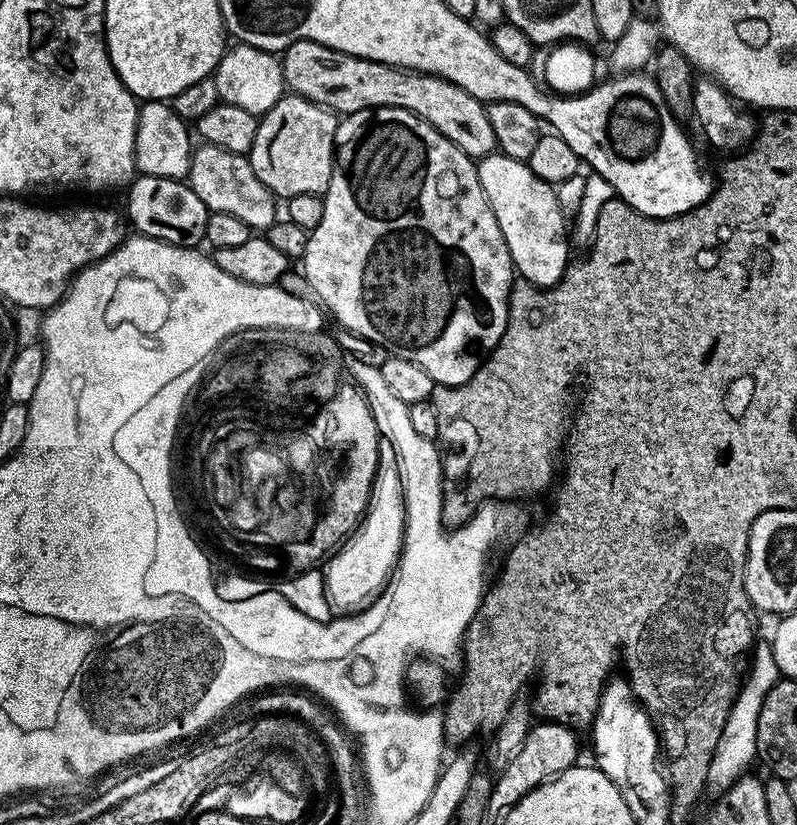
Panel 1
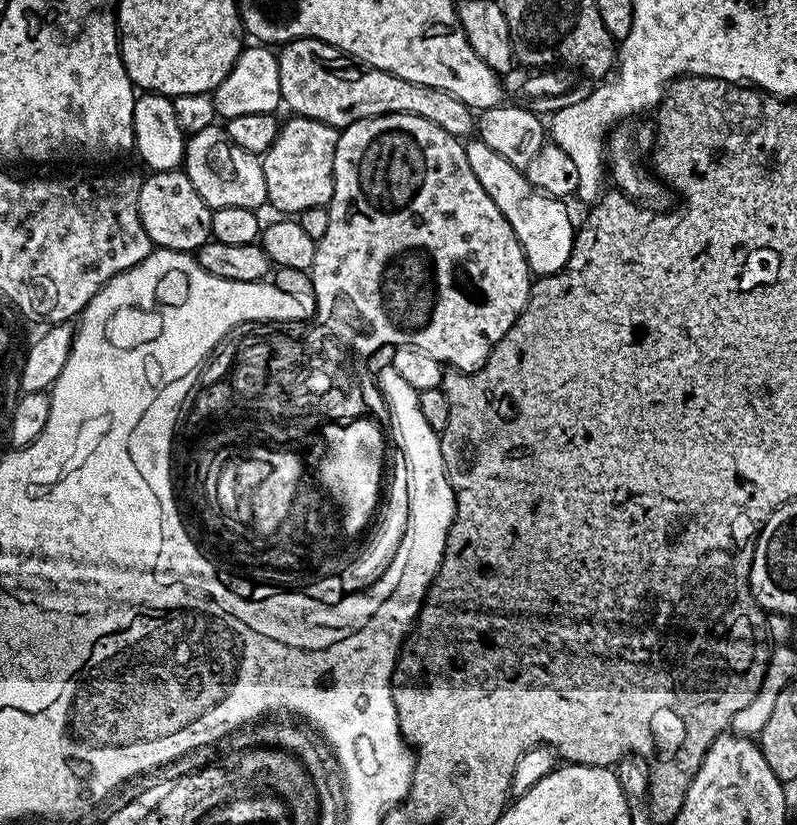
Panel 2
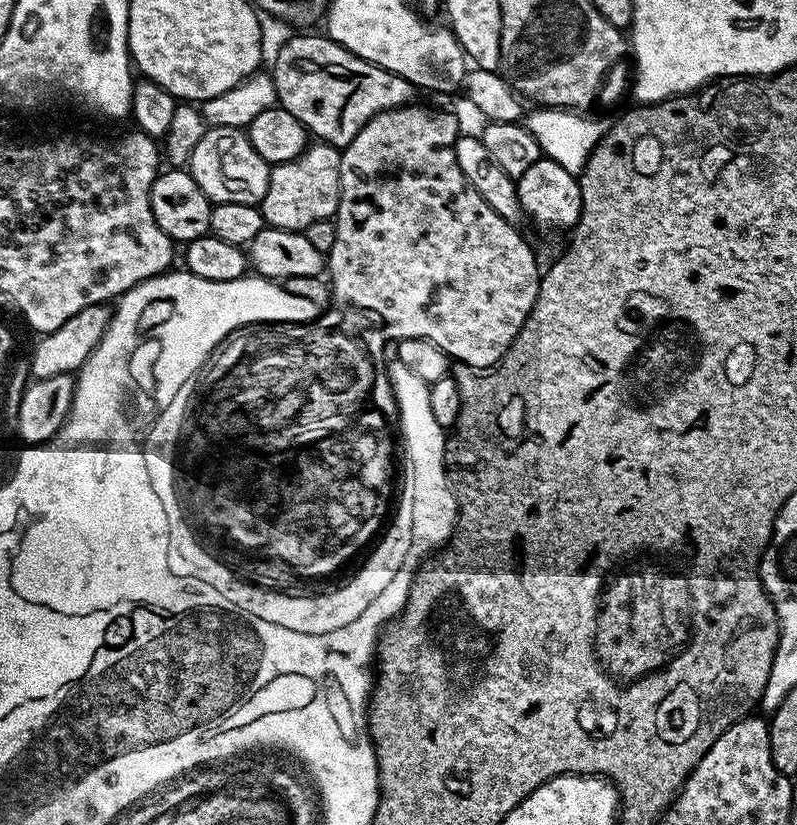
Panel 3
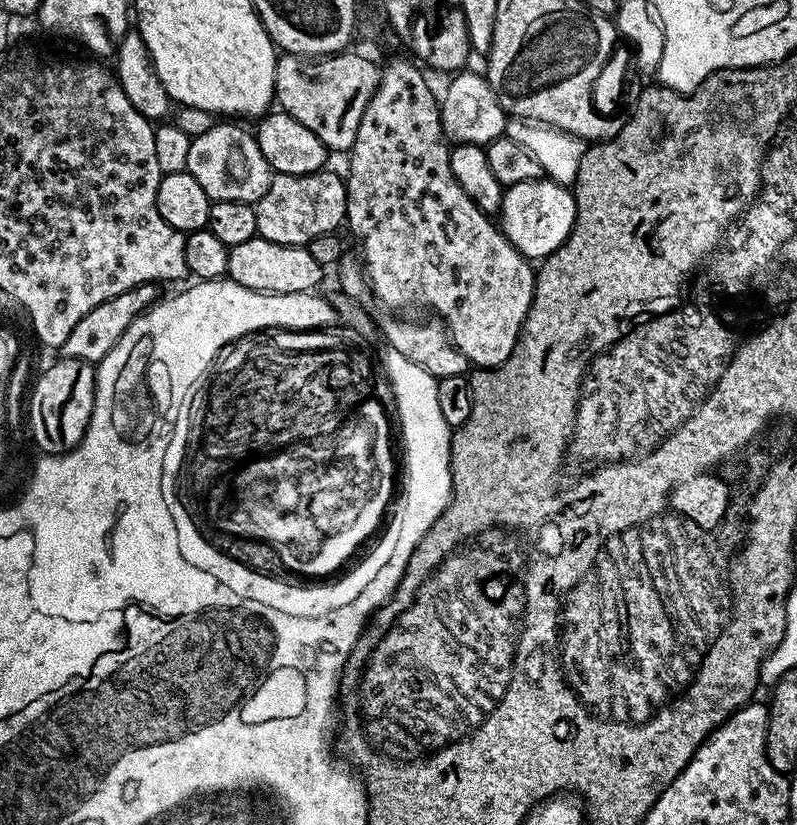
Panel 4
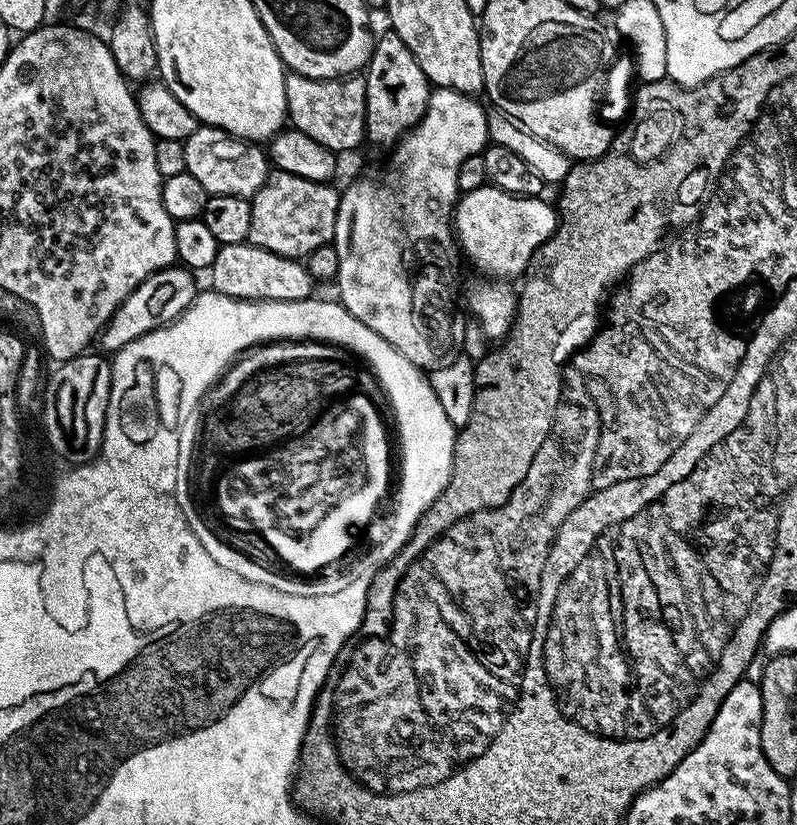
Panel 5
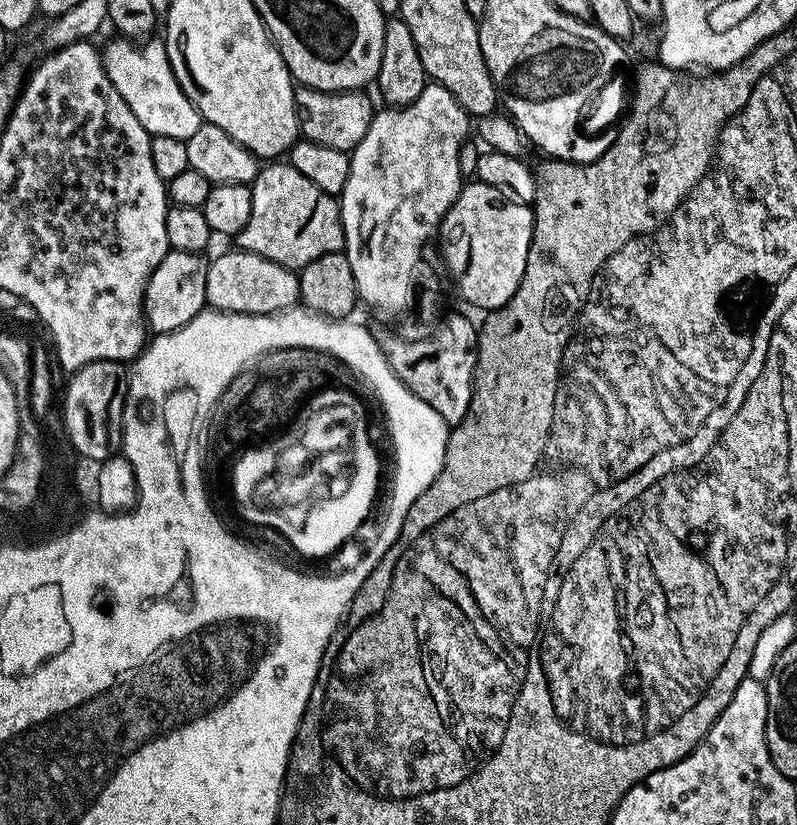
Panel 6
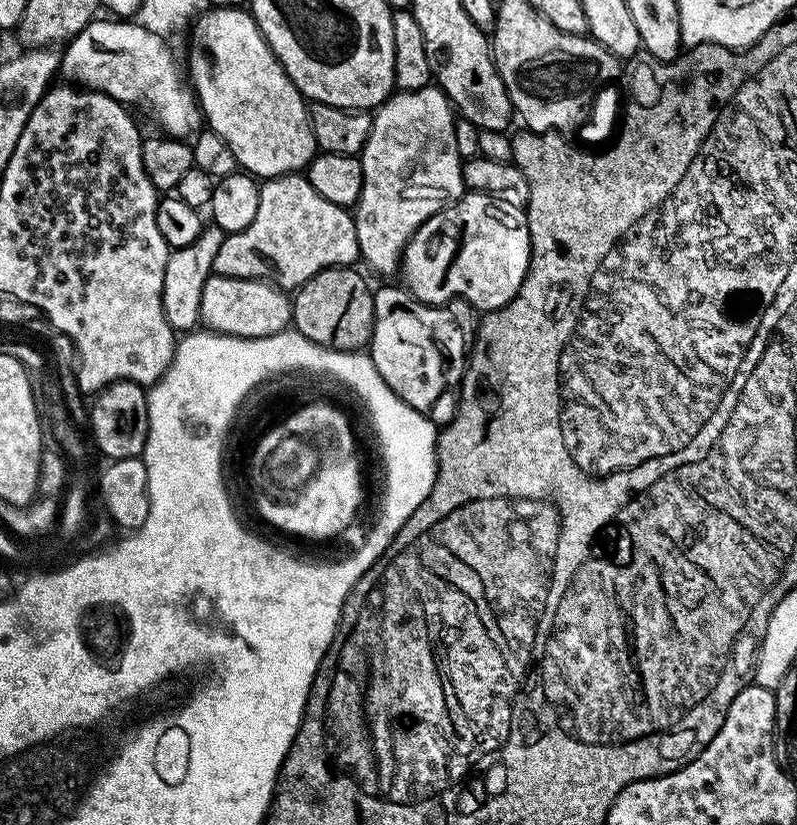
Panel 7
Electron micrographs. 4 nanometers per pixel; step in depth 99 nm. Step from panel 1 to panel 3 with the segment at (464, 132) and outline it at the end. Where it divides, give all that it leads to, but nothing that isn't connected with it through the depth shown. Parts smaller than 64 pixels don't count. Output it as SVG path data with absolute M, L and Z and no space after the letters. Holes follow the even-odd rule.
M296 34L276 52L270 75L279 107L285 108L317 141L344 149L379 112L403 108L414 93L406 78L358 58L327 35Z

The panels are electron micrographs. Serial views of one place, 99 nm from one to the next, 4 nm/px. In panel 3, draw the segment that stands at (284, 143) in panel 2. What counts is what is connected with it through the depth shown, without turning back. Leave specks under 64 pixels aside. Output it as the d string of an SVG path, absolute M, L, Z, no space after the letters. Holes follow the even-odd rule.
M323 142L309 143L303 154L290 162L271 165L268 189L258 207L269 228L303 232L314 222L332 220L340 201L341 149Z

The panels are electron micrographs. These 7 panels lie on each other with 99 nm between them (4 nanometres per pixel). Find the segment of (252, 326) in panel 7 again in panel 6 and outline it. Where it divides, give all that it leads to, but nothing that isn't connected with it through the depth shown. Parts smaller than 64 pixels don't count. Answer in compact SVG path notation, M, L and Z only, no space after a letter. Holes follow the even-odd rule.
M239 250L224 252L208 260L206 304L209 309L243 316L275 316L277 312L287 312L299 298L299 275L278 262Z

